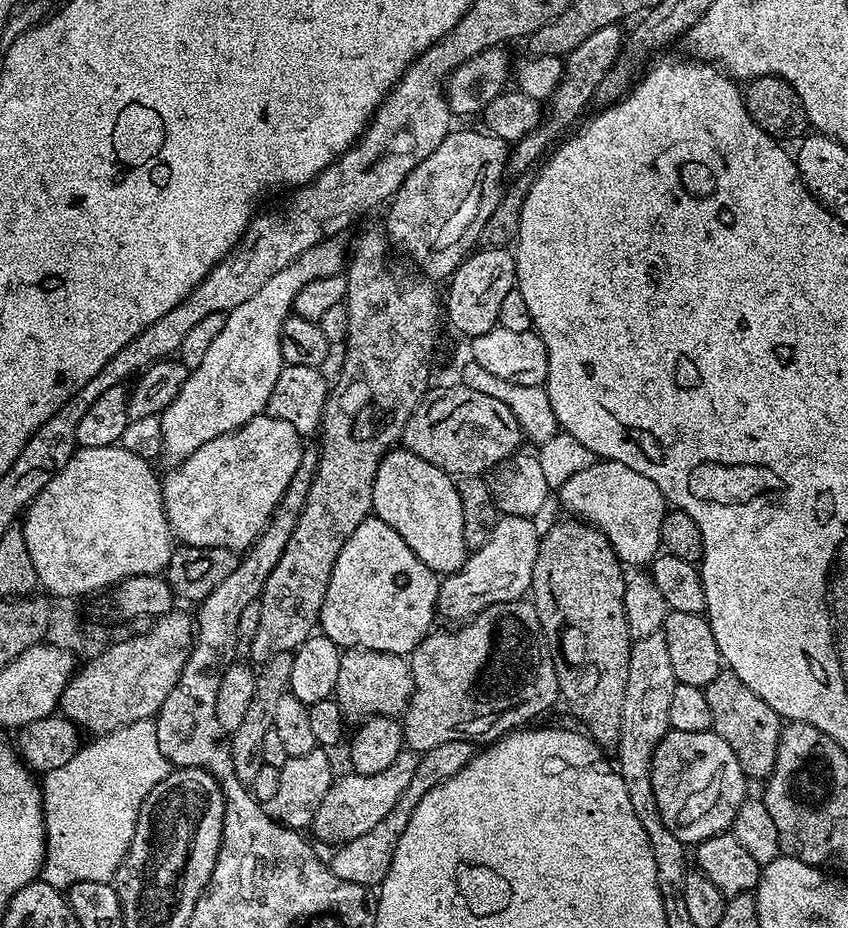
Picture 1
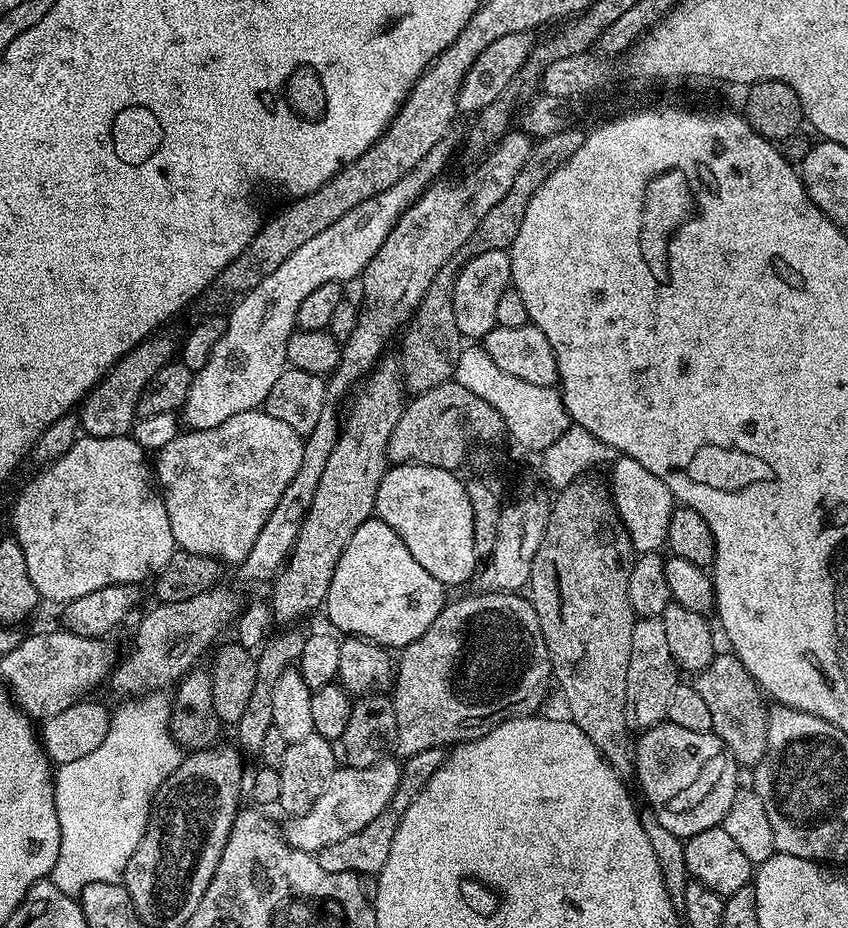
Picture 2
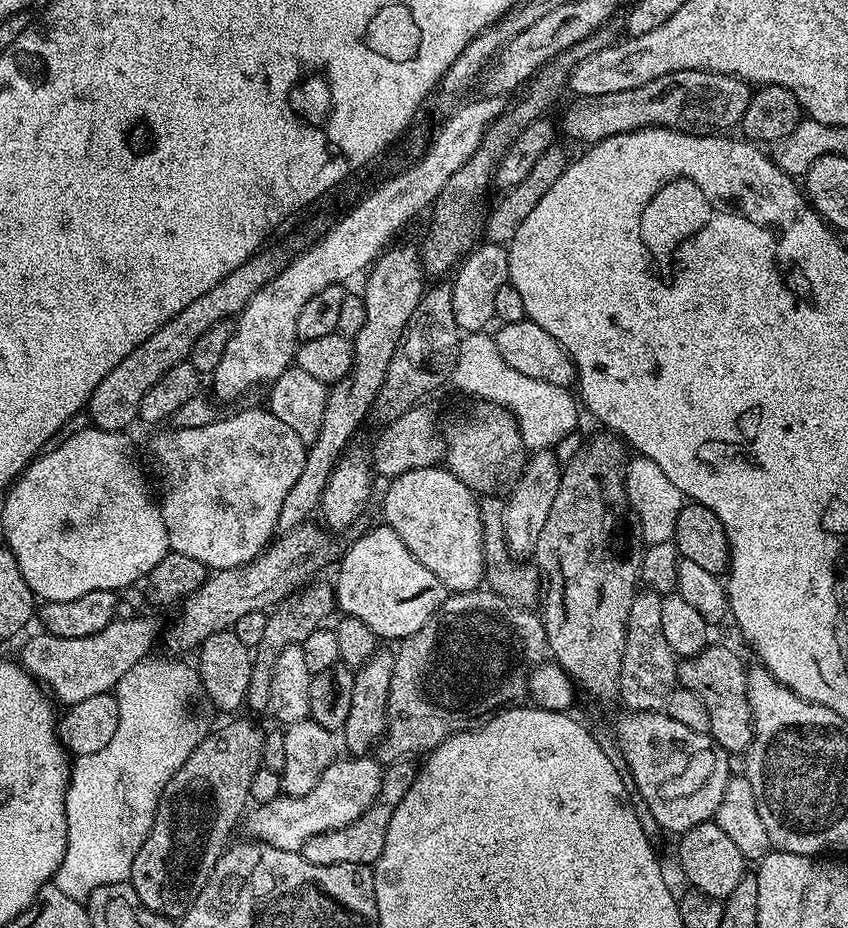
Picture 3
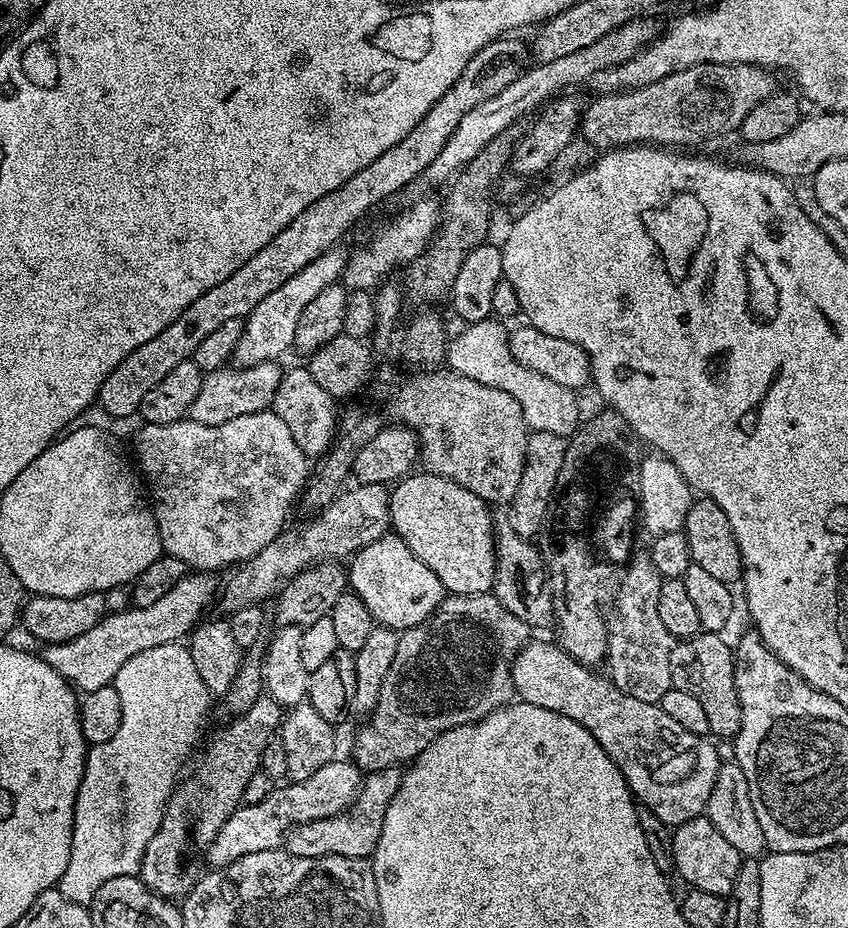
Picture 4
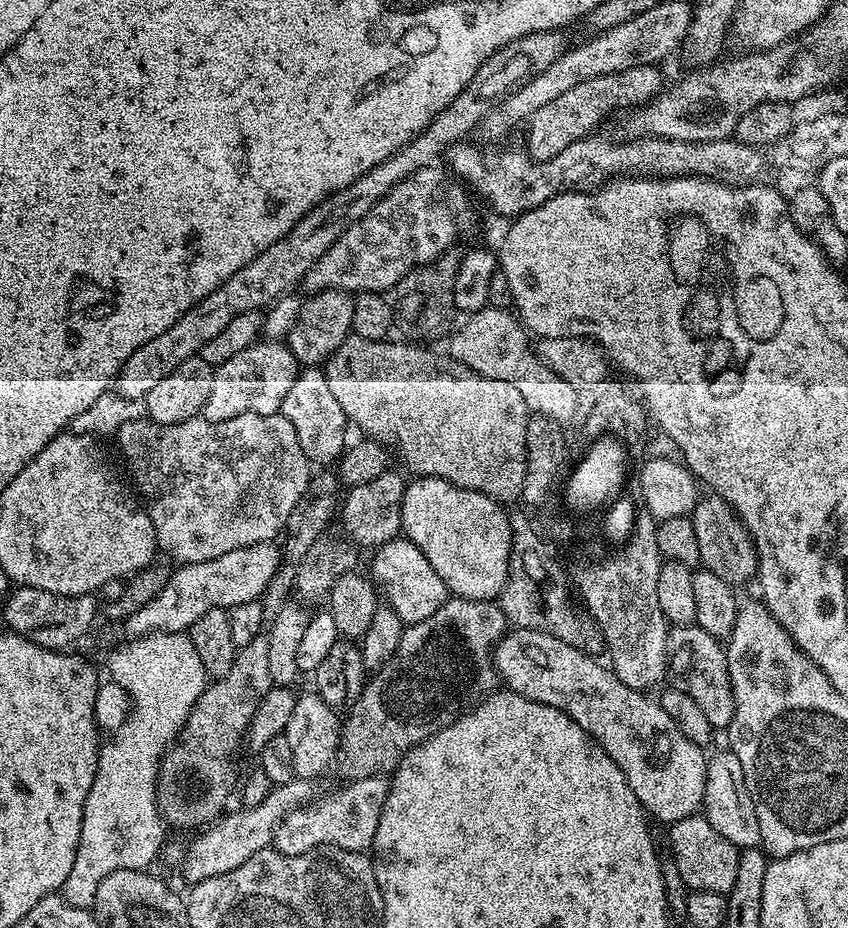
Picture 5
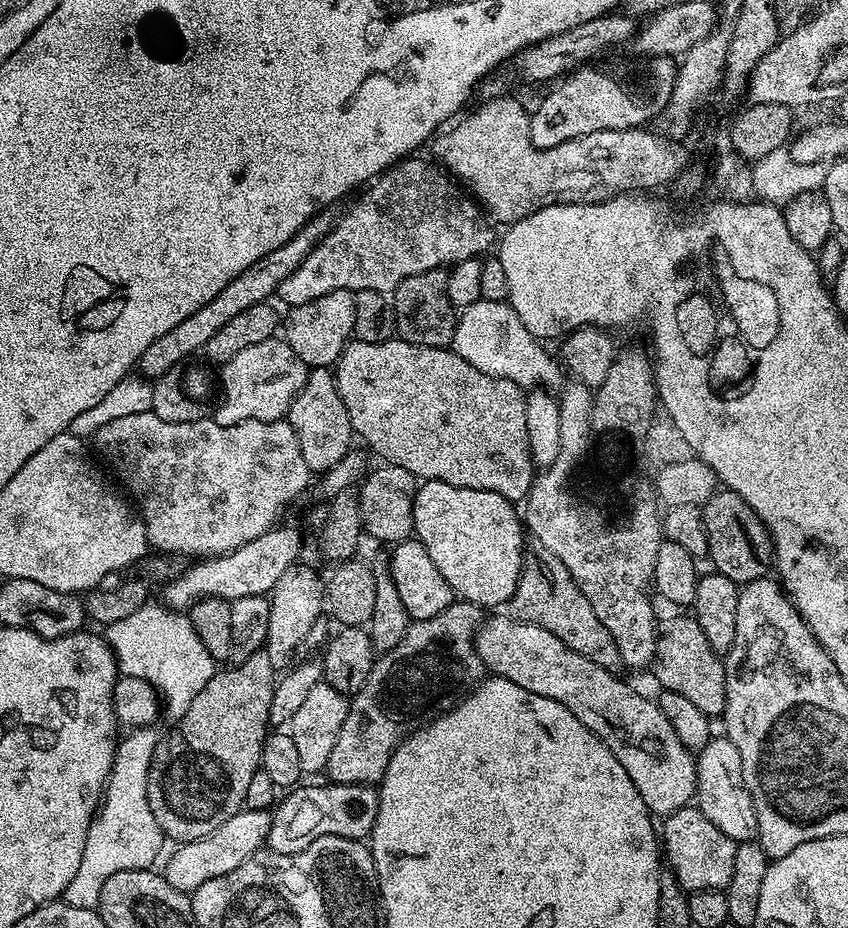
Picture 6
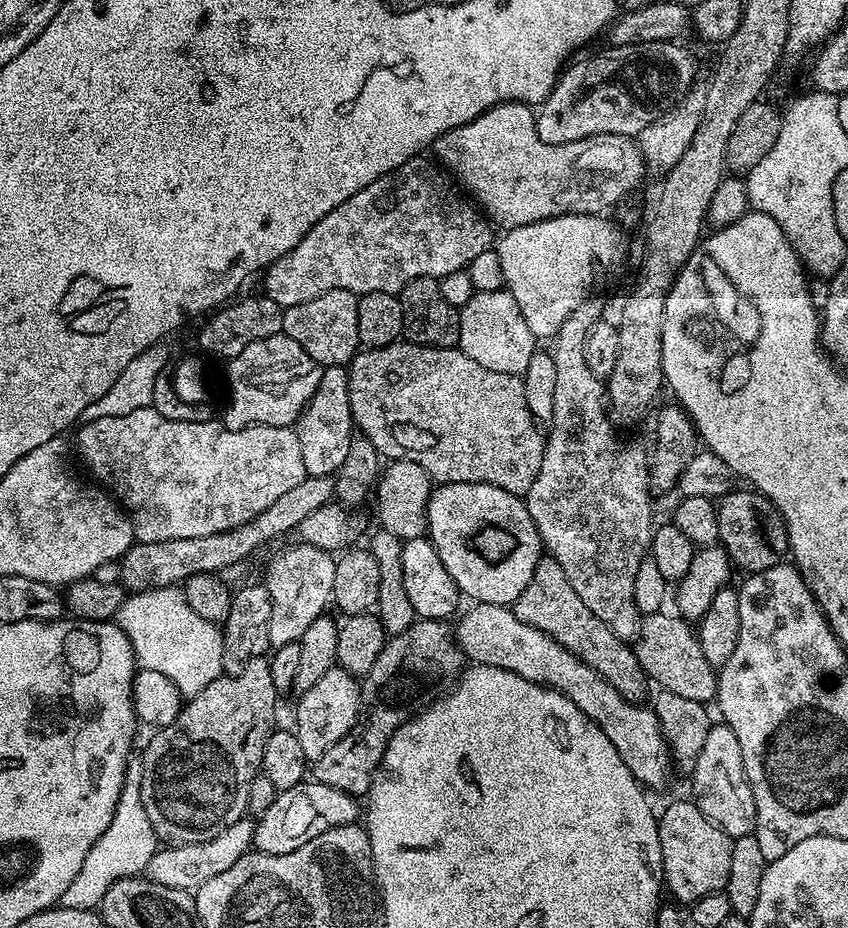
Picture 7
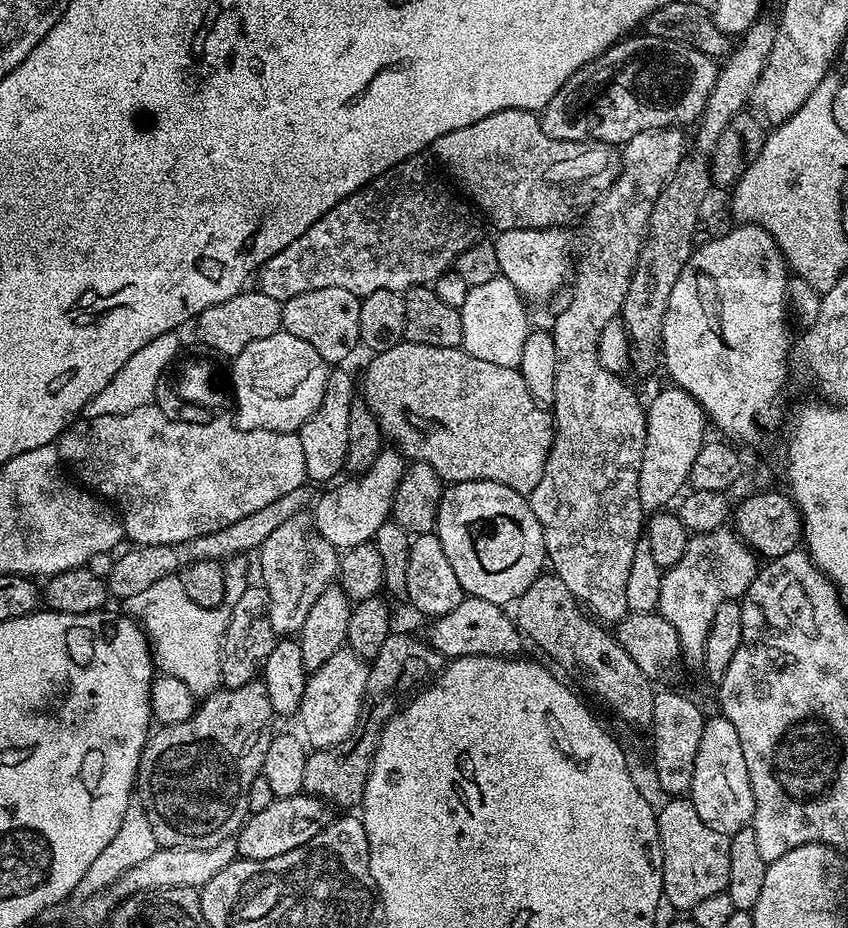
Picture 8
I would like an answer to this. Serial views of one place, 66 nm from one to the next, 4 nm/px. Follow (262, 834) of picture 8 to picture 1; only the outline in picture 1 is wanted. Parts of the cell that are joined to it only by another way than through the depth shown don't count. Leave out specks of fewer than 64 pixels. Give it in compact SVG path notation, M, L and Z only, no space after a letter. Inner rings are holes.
M455 740L442 742L442 746L434 746L434 750L423 753L418 762L418 770L414 770L413 781L410 782L410 786L406 786L402 798L398 798L394 810L390 810L390 814L386 814L386 818L382 818L382 822L378 822L374 830L346 841L333 851L336 853L333 854L332 860L330 859L332 873L346 882L360 884L369 890L375 889L383 882L388 877L394 850L398 846L398 838L402 838L402 830L406 830L406 822L410 822L410 814L414 814L414 806L422 802L422 798L431 788L446 782L451 776L458 774L458 770L462 770L470 763L474 755L472 748L474 748L473 741Z

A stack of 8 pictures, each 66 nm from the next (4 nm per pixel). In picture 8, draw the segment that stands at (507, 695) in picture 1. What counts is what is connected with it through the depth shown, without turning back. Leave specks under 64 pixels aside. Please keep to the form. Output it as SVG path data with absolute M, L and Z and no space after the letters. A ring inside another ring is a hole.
M398 632L390 634L386 642L382 642L382 650L378 650L378 654L371 657L364 701L356 729L333 748L315 749L306 762L306 770L302 777L304 792L337 809L340 807L344 808L340 810L352 810L355 809L352 808L355 804L357 807L363 801L364 787L368 781L368 772L372 768L372 755L380 741L381 728L401 707L405 697L417 686L423 685L431 672L439 673L446 663L445 657L439 656L429 646L427 639L420 637L419 640L416 636Z

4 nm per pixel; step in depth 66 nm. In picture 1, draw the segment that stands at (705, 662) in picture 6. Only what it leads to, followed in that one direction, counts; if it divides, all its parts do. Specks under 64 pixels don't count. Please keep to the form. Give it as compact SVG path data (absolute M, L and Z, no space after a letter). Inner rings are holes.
M722 670L714 682L703 688L706 694L706 703L710 706L710 718L712 719L712 731L717 732L728 743L730 750L738 758L745 777L753 781L763 781L772 772L774 758L778 754L778 742L782 731L782 721L762 698L742 678L738 678L732 672Z

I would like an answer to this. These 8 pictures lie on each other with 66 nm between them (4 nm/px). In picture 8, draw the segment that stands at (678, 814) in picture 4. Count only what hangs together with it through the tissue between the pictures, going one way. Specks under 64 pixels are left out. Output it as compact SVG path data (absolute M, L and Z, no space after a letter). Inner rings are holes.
M468 596L450 614L442 614L431 621L426 639L435 652L445 658L457 656L515 657L522 643L520 629L513 617L501 605L486 602L477 596Z

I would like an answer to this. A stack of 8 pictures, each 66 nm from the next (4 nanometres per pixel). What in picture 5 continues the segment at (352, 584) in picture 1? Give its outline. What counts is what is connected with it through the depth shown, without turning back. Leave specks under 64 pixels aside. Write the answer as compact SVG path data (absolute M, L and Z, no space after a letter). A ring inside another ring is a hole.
M407 538L386 542L375 549L371 556L370 579L376 585L379 595L388 599L385 600L387 607L393 608L405 625L417 624L430 618L430 614L434 614L434 610L441 608L444 601L449 599L448 587L442 578L438 578L434 566L430 566L430 558L426 558L426 554L422 554L422 550L418 550L418 546L414 546L414 542Z

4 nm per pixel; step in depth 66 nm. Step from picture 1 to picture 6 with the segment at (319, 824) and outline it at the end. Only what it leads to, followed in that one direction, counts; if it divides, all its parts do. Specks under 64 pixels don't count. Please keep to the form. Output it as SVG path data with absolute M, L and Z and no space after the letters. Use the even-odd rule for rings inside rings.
M242 810L234 814L234 818L226 818L218 830L214 830L206 838L197 840L185 840L179 845L180 848L162 867L162 875L174 890L196 892L202 882L210 882L210 878L222 878L222 874L230 874L230 870L235 870L237 866L242 866L246 858L250 858L255 852L261 851L265 847L272 812L262 810Z

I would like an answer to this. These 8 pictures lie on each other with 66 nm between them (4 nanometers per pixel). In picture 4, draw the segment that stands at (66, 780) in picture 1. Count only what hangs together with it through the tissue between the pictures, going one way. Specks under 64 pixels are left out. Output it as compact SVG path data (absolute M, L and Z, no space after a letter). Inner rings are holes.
M180 642L154 646L150 650L134 654L134 658L130 658L130 662L126 662L126 666L118 670L114 686L118 690L118 702L124 713L110 742L94 744L88 749L74 806L70 862L58 885L60 893L66 899L85 906L91 905L102 882L139 873L146 846L150 846L150 838L154 838L162 822L162 814L168 806L168 799L172 797L172 789L178 783L180 767L191 754L192 747L204 728L210 703L206 682L202 682L198 669L194 666L194 658L190 658L187 647Z

